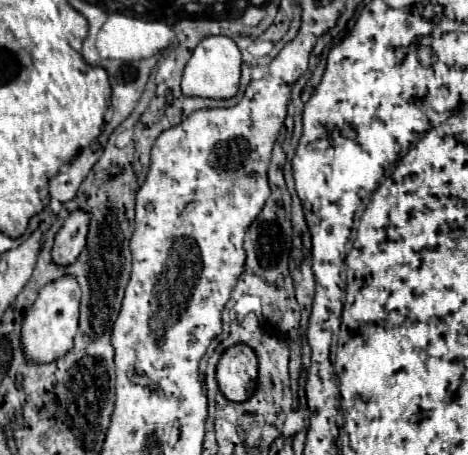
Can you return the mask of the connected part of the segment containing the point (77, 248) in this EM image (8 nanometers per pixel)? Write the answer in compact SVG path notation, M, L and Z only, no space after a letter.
M73 211L61 231L55 235L51 261L55 265L71 265L85 247L89 231L89 215L85 211Z

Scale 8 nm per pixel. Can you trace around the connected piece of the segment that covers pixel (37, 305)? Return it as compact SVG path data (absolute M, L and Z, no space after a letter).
M61 277L57 281L51 281L39 291L37 301L33 303L31 311L25 315L21 327L21 345L27 363L45 365L67 355L67 351L73 347L73 337L77 333L79 299L81 299L81 289L73 277Z

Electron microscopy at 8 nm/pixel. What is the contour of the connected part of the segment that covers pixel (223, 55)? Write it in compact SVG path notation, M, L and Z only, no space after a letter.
M223 35L205 37L193 51L191 59L187 61L181 91L189 97L211 97L211 99L229 99L237 93L241 77L241 51L239 47Z

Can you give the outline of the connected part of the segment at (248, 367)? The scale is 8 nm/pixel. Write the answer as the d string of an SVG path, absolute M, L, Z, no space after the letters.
M247 345L229 347L217 363L217 381L229 401L247 401L257 387L257 357Z

